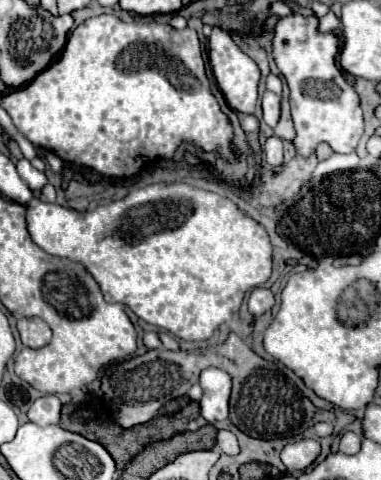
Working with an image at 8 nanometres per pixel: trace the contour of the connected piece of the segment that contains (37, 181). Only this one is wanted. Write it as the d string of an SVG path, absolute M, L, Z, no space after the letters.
M21 159L21 161L17 163L17 171L21 173L21 179L29 185L29 189L31 189L35 195L39 195L41 189L47 185L45 175L39 173L37 169L33 169L33 165L29 165L27 159Z

